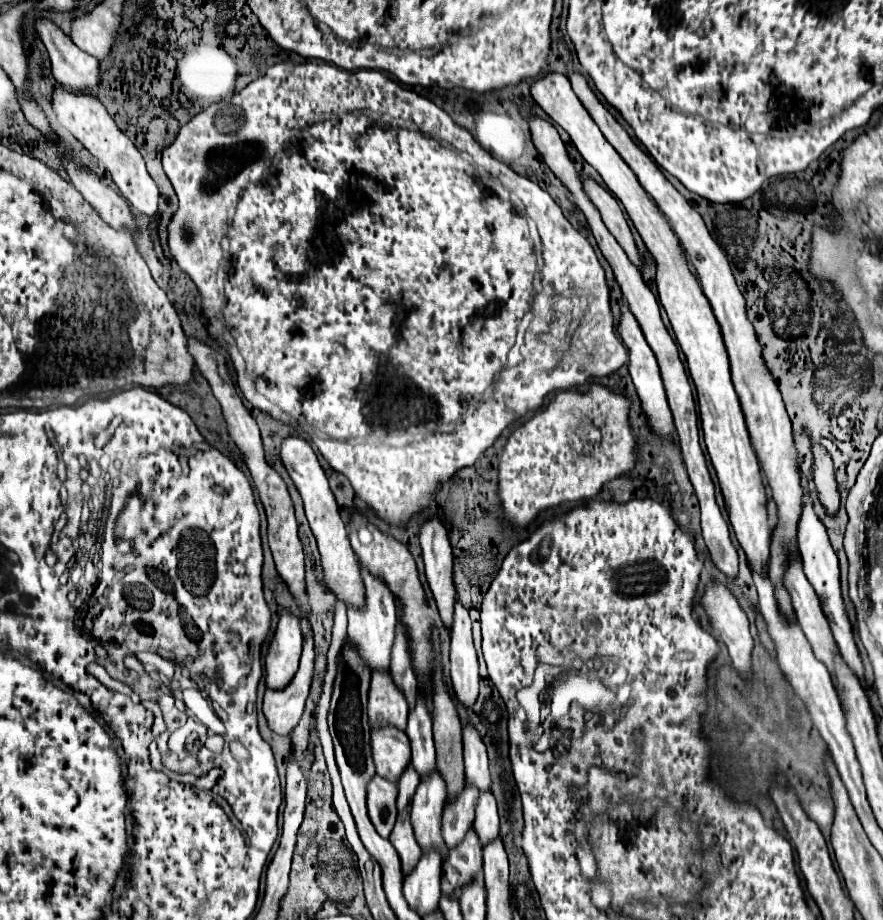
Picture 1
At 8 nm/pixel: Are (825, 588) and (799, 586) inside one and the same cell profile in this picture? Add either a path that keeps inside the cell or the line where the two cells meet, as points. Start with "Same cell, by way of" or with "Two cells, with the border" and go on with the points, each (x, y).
Two cells, with the border (801, 559), (804, 574), (814, 587), (816, 594), (820, 597), (822, 610), (830, 623), (834, 638), (840, 649), (840, 655)

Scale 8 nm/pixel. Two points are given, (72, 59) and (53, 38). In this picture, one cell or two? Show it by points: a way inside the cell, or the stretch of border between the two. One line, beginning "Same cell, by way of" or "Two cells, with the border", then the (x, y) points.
Same cell, by way of (59, 43)

